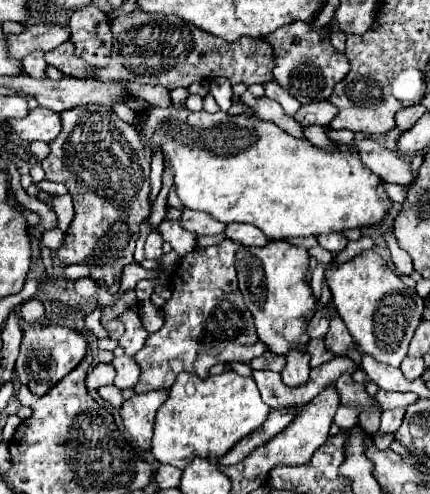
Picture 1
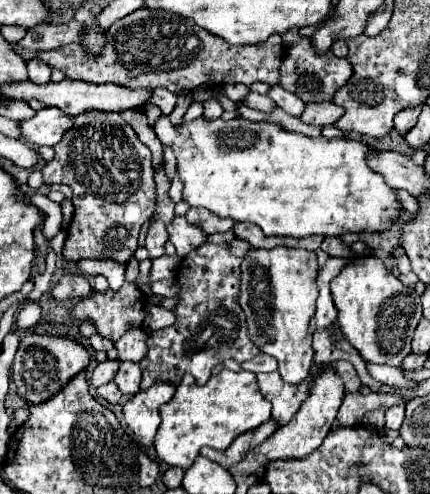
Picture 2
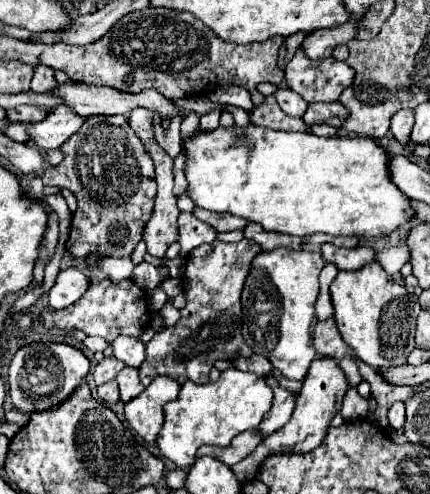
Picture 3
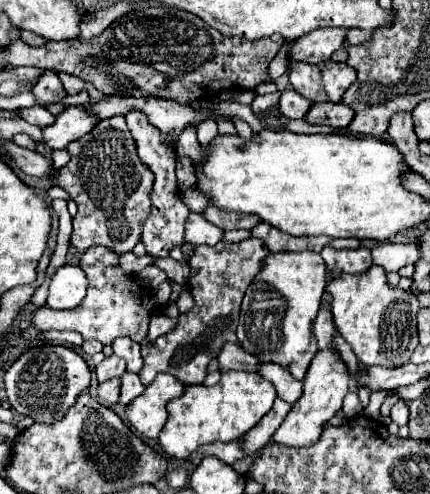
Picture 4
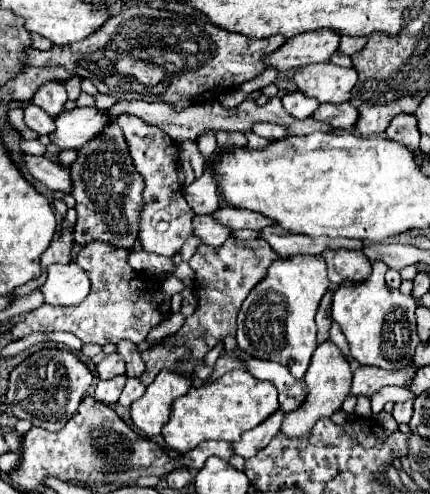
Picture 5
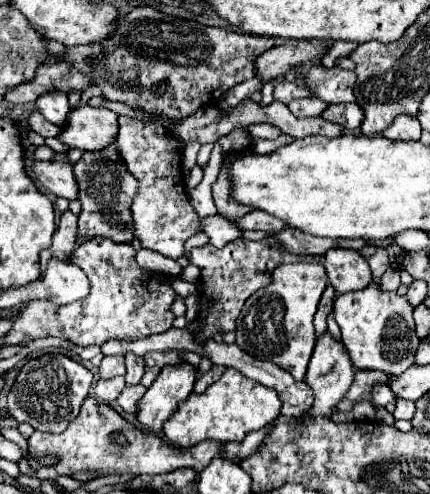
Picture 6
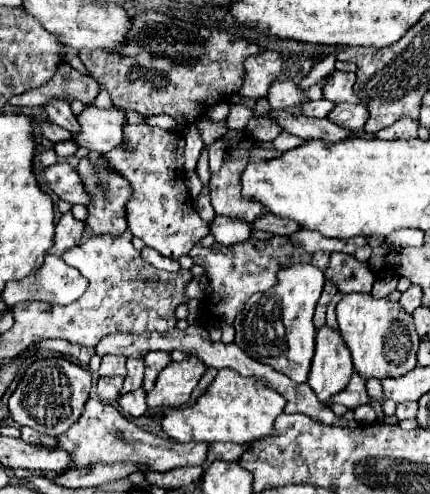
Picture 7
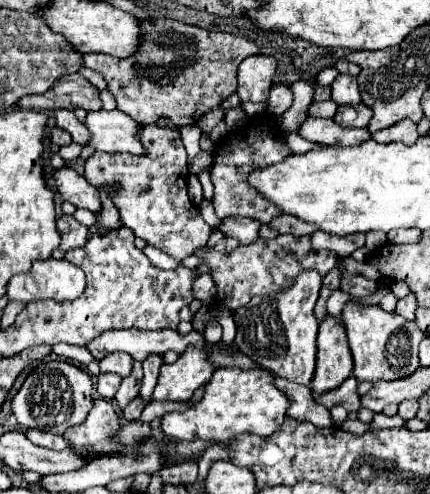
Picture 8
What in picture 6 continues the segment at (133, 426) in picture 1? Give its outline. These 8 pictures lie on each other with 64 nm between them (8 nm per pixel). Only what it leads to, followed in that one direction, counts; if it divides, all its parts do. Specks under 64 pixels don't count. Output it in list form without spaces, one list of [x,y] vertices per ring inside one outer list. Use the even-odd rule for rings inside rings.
[[[188,362],[160,370],[158,378],[140,400],[140,412],[136,414],[146,430],[162,430],[162,424],[172,416],[172,412],[176,412],[178,404],[192,394],[196,372],[198,368]]]

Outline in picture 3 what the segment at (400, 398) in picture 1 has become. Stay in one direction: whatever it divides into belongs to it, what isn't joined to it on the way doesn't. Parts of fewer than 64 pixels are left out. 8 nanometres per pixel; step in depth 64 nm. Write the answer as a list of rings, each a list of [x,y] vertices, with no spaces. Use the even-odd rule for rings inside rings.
[[[350,388],[344,396],[344,404],[342,404],[340,414],[342,414],[344,420],[358,420],[358,418],[362,420],[368,414],[368,400],[364,400],[356,392],[356,388]]]

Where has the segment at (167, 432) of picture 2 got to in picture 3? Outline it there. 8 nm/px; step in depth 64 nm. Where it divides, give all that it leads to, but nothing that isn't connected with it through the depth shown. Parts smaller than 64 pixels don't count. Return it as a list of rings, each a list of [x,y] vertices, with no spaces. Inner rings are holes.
[[[236,368],[224,370],[218,382],[208,382],[204,386],[192,384],[190,380],[184,382],[178,398],[164,406],[166,420],[156,440],[162,456],[180,468],[192,466],[200,446],[228,446],[240,432],[254,430],[262,422],[262,416],[270,410],[272,398],[274,394],[266,384],[266,378],[256,376],[254,372],[240,372]]]

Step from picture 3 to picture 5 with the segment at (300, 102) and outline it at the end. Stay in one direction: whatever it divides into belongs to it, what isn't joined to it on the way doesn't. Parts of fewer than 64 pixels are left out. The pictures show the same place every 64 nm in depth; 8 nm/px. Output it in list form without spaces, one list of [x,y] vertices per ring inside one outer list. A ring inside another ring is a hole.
[[[290,92],[290,94],[286,94],[286,96],[282,98],[282,104],[284,104],[284,108],[286,108],[294,118],[298,118],[298,120],[312,116],[312,114],[316,112],[316,108],[320,106],[318,100],[312,100],[312,98],[308,98],[308,96],[304,96],[302,92]]]

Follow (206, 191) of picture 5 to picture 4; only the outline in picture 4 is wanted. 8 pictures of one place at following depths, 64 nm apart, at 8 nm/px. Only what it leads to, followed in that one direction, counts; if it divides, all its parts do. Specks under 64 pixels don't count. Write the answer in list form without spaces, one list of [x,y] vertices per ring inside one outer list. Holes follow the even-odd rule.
[[[196,186],[186,188],[186,190],[182,192],[182,198],[184,198],[184,204],[188,206],[190,212],[200,212],[200,214],[202,214],[202,210],[204,210],[206,206],[210,206],[210,198],[208,198],[202,190],[198,190]]]

